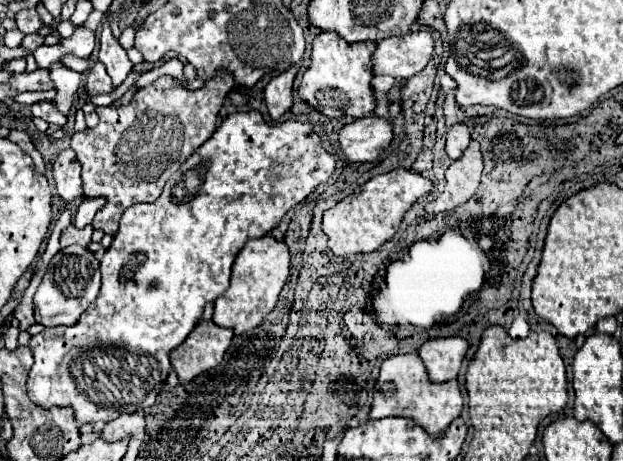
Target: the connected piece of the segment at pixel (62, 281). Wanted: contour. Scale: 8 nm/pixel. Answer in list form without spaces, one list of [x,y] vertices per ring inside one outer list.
[[[82,246],[60,250],[50,262],[42,284],[34,294],[36,322],[42,326],[74,326],[82,312],[96,300],[100,292],[100,270],[92,252]]]

